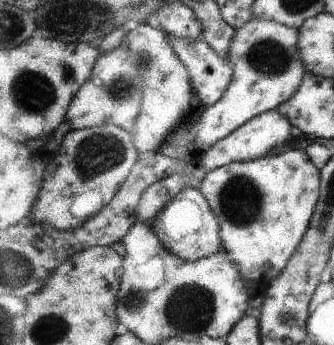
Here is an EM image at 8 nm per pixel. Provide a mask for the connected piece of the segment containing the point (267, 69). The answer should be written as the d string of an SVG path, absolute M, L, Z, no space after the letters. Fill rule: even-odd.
M260 16L238 30L230 51L234 78L225 97L208 108L199 122L195 141L201 150L208 152L255 117L281 109L299 93L309 74L300 51L300 35L298 29Z

